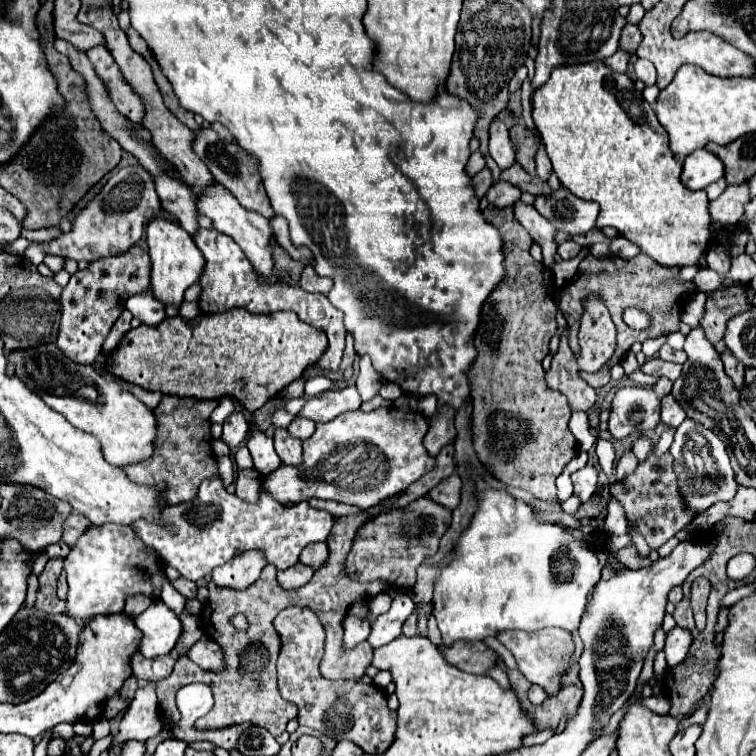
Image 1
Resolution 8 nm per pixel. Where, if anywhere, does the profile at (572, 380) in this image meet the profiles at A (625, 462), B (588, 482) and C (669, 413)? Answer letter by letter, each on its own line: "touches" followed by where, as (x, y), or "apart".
A: apart
B: apart
C: apart

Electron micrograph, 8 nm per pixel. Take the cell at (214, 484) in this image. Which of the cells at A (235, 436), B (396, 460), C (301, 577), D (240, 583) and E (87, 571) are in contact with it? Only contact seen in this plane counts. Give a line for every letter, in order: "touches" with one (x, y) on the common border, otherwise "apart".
A: apart
B: touches (272, 497)
C: touches (287, 567)
D: touches (239, 555)
E: touches (146, 544)

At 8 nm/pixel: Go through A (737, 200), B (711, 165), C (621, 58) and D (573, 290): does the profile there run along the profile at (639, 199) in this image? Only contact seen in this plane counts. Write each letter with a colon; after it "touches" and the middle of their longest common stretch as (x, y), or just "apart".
A: touches (709, 212)
B: touches (683, 183)
C: touches (611, 69)
D: touches (656, 262)

